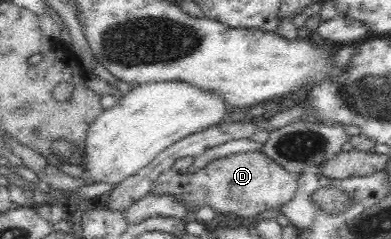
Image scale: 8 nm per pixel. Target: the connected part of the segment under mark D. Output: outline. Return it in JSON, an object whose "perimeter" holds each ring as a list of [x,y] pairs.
{"perimeter":[[[241,152],[212,162],[192,174],[181,174],[177,169],[165,170],[154,183],[152,193],[179,198],[192,212],[209,206],[219,213],[237,218],[255,218],[267,209],[278,209],[295,196],[297,180],[283,166],[273,162],[263,152]]]}

